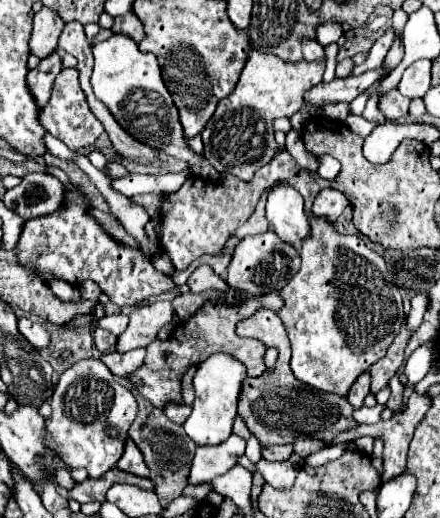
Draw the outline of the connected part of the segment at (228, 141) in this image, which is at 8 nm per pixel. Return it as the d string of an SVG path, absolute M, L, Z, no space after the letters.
M253 49L235 91L231 93L231 97L219 101L215 117L201 133L205 159L219 173L227 171L237 175L241 181L251 181L255 171L267 165L275 155L277 143L273 139L273 119L287 117L301 109L303 93L323 79L325 63L327 57L313 63L305 59L289 63L273 53Z

